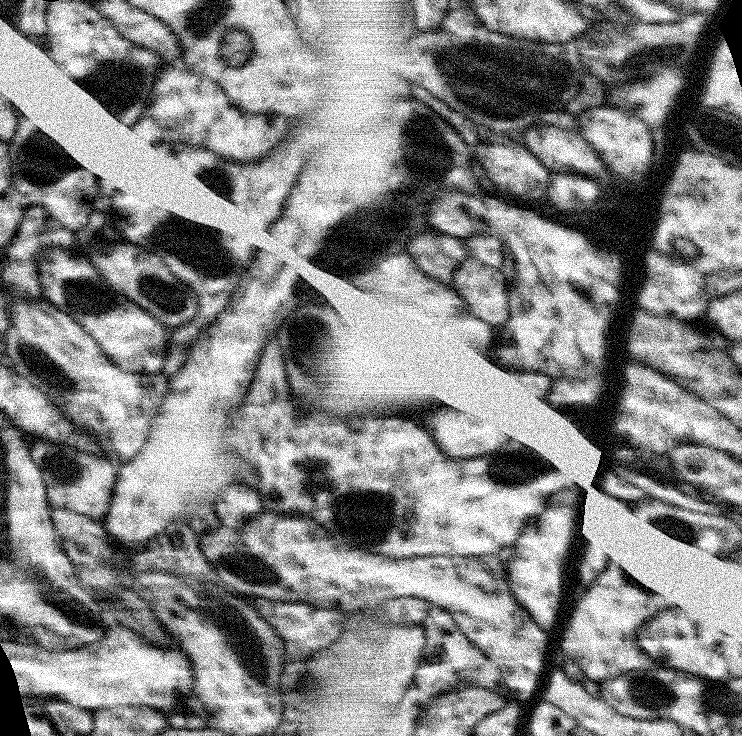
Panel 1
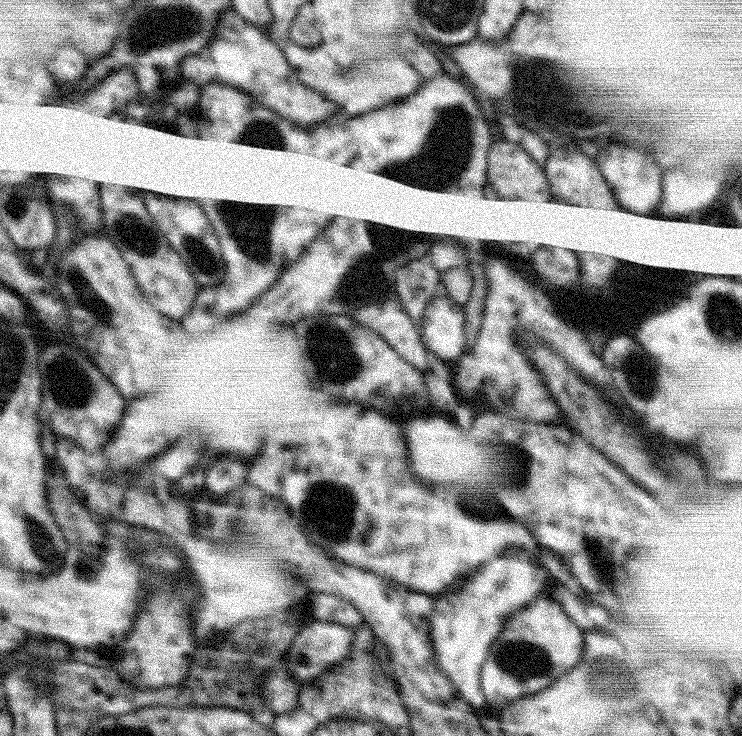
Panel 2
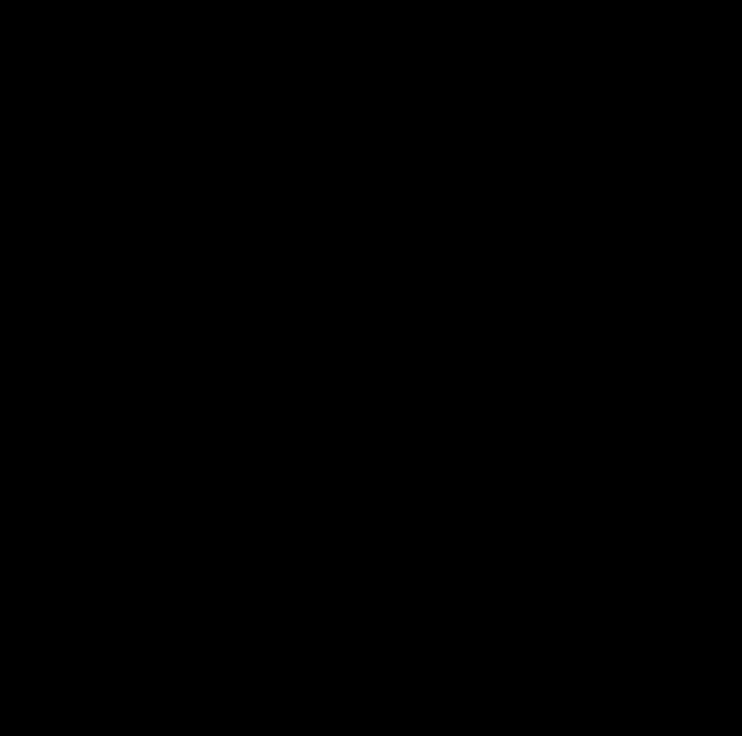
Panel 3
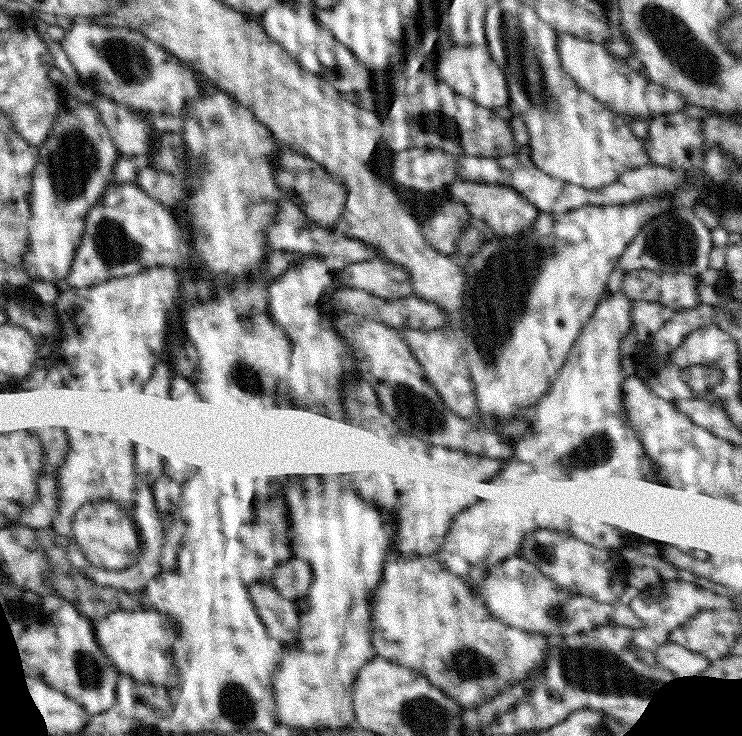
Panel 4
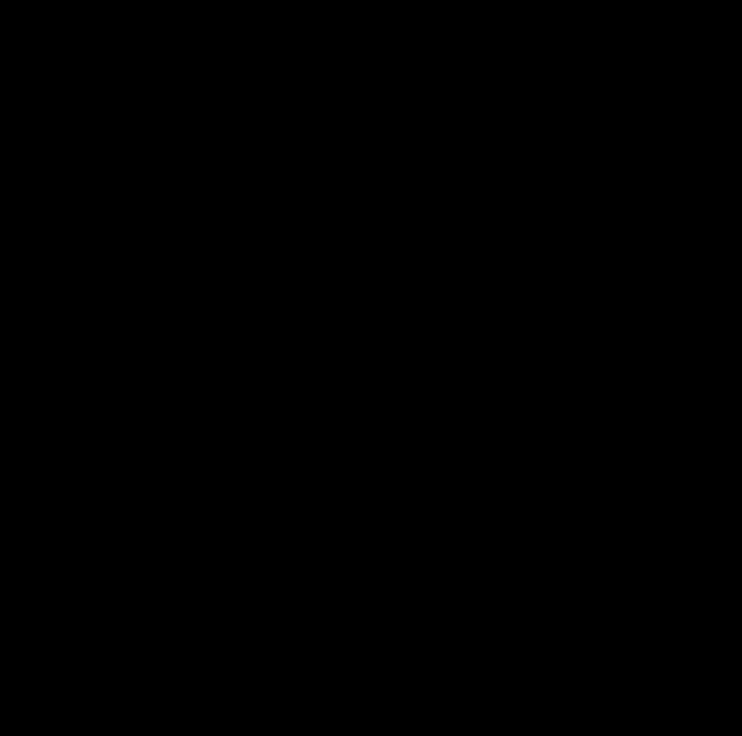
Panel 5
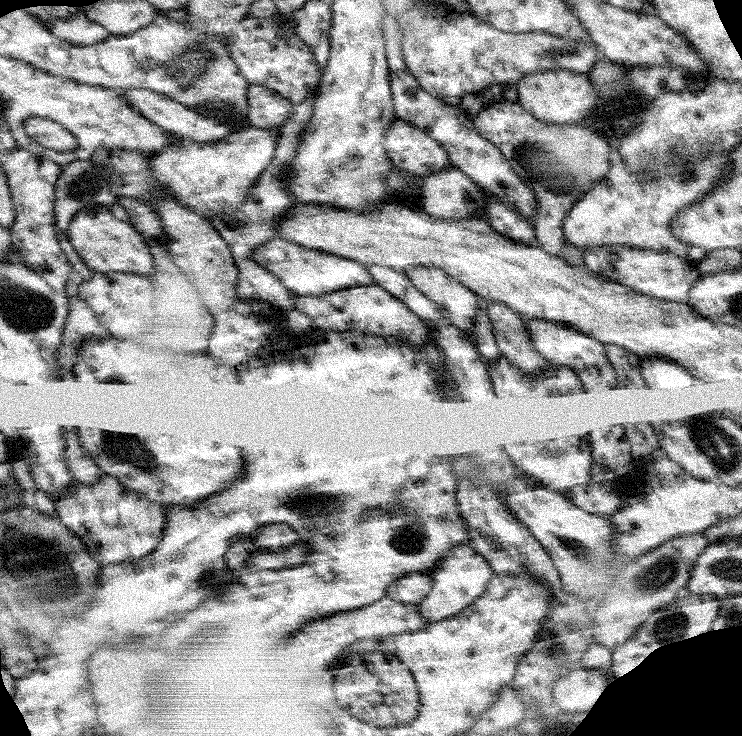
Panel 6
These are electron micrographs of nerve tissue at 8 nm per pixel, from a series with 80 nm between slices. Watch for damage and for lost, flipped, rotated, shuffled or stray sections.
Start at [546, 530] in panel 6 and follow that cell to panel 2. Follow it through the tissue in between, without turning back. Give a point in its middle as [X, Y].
[539, 646]

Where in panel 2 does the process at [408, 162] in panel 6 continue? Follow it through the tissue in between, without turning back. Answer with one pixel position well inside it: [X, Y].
[512, 172]

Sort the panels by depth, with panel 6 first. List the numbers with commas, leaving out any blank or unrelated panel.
6, 4, 2, 1

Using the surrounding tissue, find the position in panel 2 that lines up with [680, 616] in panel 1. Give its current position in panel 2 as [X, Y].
[643, 725]

